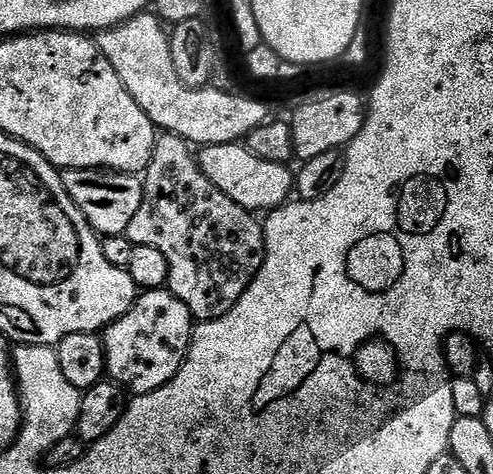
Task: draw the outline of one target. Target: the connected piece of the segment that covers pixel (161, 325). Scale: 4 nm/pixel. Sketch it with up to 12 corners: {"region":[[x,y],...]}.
{"region":[[142,291],[102,331],[106,377],[135,396],[177,376],[193,319]]}

